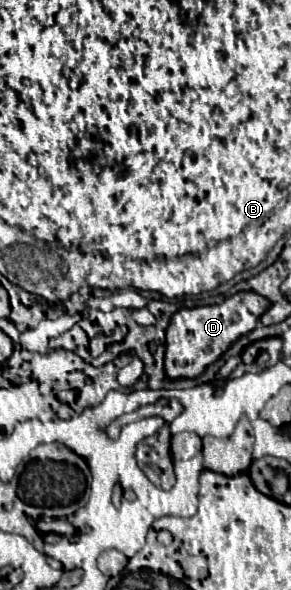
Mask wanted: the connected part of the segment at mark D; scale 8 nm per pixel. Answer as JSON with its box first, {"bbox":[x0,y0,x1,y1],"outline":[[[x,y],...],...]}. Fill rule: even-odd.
{"bbox":[164,290,268,378],"outline":[[[252,290],[238,292],[216,306],[182,308],[172,316],[166,330],[166,354],[164,368],[170,378],[198,378],[206,366],[216,362],[230,344],[256,328],[260,314],[268,308],[268,300]],[[208,348],[208,352],[204,350]]]}

